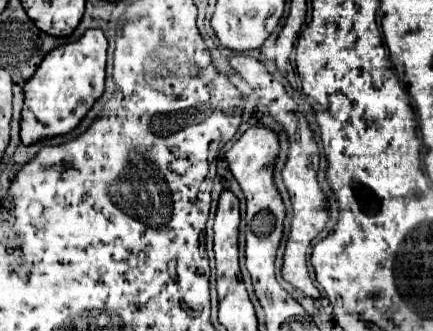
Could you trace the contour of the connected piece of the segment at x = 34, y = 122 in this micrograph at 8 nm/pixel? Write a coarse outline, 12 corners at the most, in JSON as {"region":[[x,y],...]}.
{"region":[[100,29],[24,85],[20,139],[70,133],[104,93]]}

